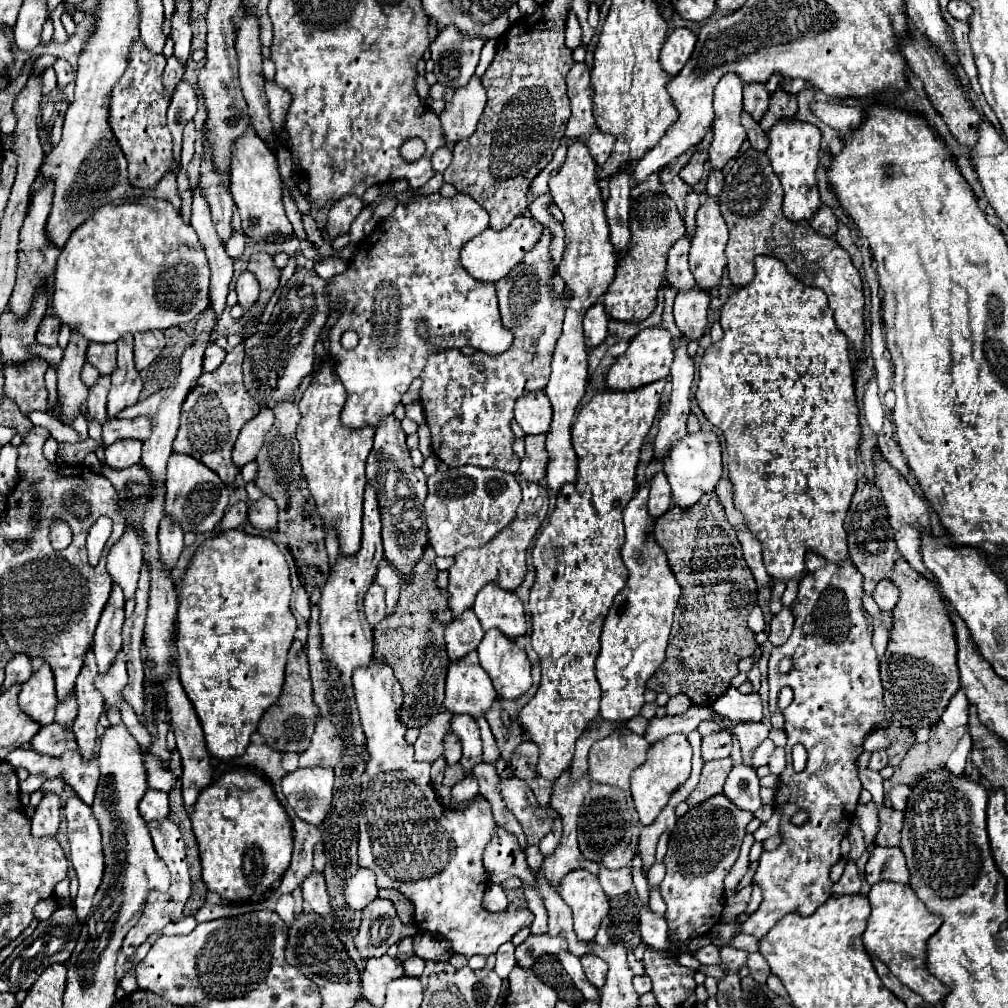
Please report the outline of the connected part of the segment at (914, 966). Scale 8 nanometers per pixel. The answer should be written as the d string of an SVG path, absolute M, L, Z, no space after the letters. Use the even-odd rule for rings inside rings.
M880 881L870 887L868 893L872 915L868 919L868 927L862 935L862 943L868 955L886 963L886 967L914 993L918 993L926 1003L938 1003L948 993L946 985L942 985L934 975L930 975L924 967L924 949L930 935L934 935L940 927L940 917L928 913L924 903L914 895L908 885Z

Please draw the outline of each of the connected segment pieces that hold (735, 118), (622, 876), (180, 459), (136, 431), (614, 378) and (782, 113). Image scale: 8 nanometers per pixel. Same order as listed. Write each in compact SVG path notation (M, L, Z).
M726 73L714 93L714 141L710 145L710 163L722 169L732 159L746 139L746 131L740 125L742 111L742 81L736 73Z
M600 863L600 873L598 873L598 879L600 879L600 885L604 889L604 893L608 897L614 897L614 895L622 895L622 893L628 893L632 895L632 899L638 903L640 907L640 899L638 899L638 893L636 893L636 887L632 883L632 871L628 867L624 869L608 869Z
M173 452L168 459L168 475L166 475L166 501L164 501L164 515L168 515L174 523L182 527L184 533L210 533L214 531L224 513L228 509L228 489L222 479L200 461L178 455Z
M108 419L102 425L102 443L108 447L118 439L140 439L144 441L150 435L150 419Z
M654 327L654 329L644 329L640 331L632 341L630 341L630 347L626 349L624 355L620 355L614 365L610 367L608 371L608 387L610 389L618 389L618 391L632 391L632 389L638 389L642 385L648 385L652 381L658 381L658 379L664 379L668 377L668 371L670 371L670 365L672 365L672 335L668 329L664 327Z
M778 85L778 89L772 93L772 101L770 101L768 111L760 119L760 127L764 131L768 131L768 127L772 127L772 123L776 123L776 119L794 117L794 115L796 115L796 95L786 93L782 89L782 85Z

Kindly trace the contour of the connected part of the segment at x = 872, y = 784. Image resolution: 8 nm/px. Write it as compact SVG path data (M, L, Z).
M860 769L858 773L860 781L862 781L862 787L868 789L872 793L872 799L878 807L882 807L882 799L884 799L884 789L882 789L882 777L880 773L874 773L872 769Z

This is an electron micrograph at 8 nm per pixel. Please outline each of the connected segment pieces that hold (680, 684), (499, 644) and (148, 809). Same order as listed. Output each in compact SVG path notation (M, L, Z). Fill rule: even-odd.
M716 491L704 495L694 507L670 507L662 517L656 519L654 535L668 553L668 563L682 587L682 595L674 611L674 625L666 659L648 679L646 687L656 693L664 691L668 695L684 693L694 705L712 705L712 701L716 701L720 693L730 687L730 679L738 673L736 661L740 657L750 657L756 651L756 633L750 631L746 625L748 613L756 605L756 581L752 579L752 571L748 571L748 565L744 563L736 529L728 523Z
M488 631L476 651L500 699L518 699L530 689L532 677L526 653L514 641L504 639L500 631Z
M148 789L144 799L140 801L140 815L144 815L146 821L166 819L168 817L168 793Z

